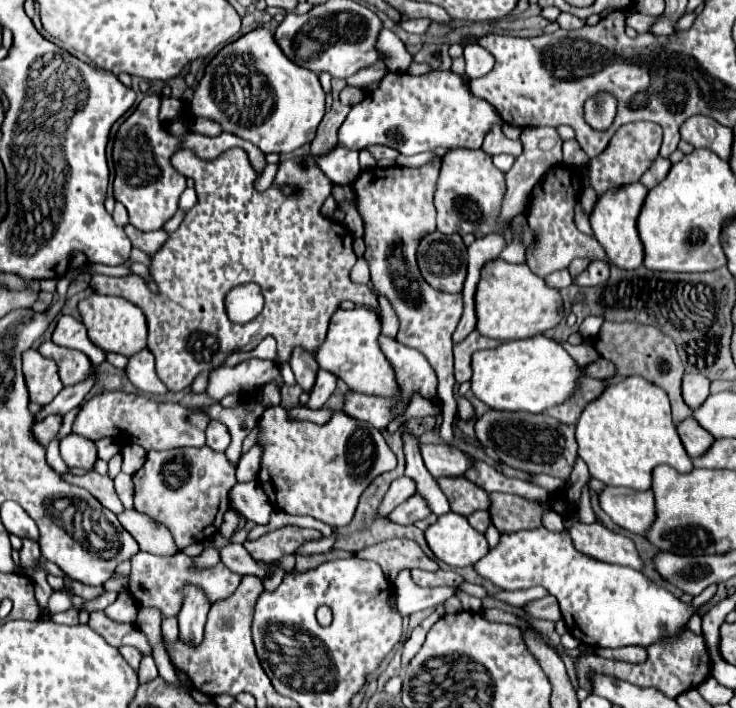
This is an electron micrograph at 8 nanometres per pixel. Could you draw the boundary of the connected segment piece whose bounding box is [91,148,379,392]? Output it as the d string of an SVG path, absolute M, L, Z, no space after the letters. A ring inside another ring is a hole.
M229 148L215 160L201 160L193 150L179 150L173 154L171 164L175 166L175 170L195 180L197 204L187 212L185 220L169 236L169 240L151 256L149 274L159 292L151 292L145 278L141 278L139 274L127 274L123 278L95 274L91 278L91 286L95 292L121 296L143 310L149 326L147 346L155 356L157 376L171 392L185 390L201 372L211 372L217 366L223 366L227 356L235 350L252 351L269 334L277 340L277 364L289 362L295 348L317 354L317 350L325 342L329 318L347 298L355 304L371 306L379 312L377 296L371 292L371 288L367 288L367 284L355 284L349 276L351 268L357 262L351 234L347 232L345 224L325 218L319 212L325 198L331 194L333 184L321 172L311 154L295 156L281 162L273 184L265 192L259 192L255 188L259 172L249 162L247 152L243 152L241 148ZM283 186L293 186L295 194L287 196L283 192ZM245 282L255 282L261 286L265 308L251 322L235 324L227 316L225 296L231 288Z

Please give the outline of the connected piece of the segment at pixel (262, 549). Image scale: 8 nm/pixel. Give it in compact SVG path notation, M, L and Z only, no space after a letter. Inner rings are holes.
M285 526L275 532L269 532L261 536L255 542L245 542L243 546L255 560L263 562L273 562L285 554L293 554L299 546L303 546L309 540L319 540L321 532L319 530L309 530L309 528L299 528L299 526Z

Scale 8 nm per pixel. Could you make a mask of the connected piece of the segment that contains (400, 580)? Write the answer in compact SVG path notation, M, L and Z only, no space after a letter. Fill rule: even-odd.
M401 570L395 578L395 592L397 592L397 608L401 616L409 616L417 610L425 610L435 604L443 604L447 598L455 594L457 588L419 588L411 576L409 570Z

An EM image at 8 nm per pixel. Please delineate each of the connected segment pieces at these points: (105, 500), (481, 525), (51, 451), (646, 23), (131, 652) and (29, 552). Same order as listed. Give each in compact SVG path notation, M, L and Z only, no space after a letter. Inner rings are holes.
M95 470L83 474L83 476L75 476L75 474L61 474L69 484L77 484L85 490L89 490L105 508L109 508L113 514L121 514L125 508L113 488L113 480L109 476L101 476Z
M479 510L479 512L471 514L467 520L469 520L471 526L475 526L475 528L479 528L479 530L485 532L485 528L489 526L489 512L487 510Z
M53 440L49 446L47 446L47 464L55 470L55 472L67 472L67 464L61 460L59 456L59 442Z
M635 12L635 14L629 14L627 16L627 26L639 30L639 32L649 32L649 28L659 19L660 16L649 16L649 14L641 14L641 12Z
M121 646L119 652L121 652L121 656L123 656L135 670L139 668L139 662L141 662L141 658L143 658L143 656L139 656L139 650L135 650L135 648L131 648L131 646Z
M23 538L23 546L21 546L21 552L19 552L19 560L21 560L21 566L27 570L27 568L33 568L37 562L39 562L39 546L35 540L31 538Z

